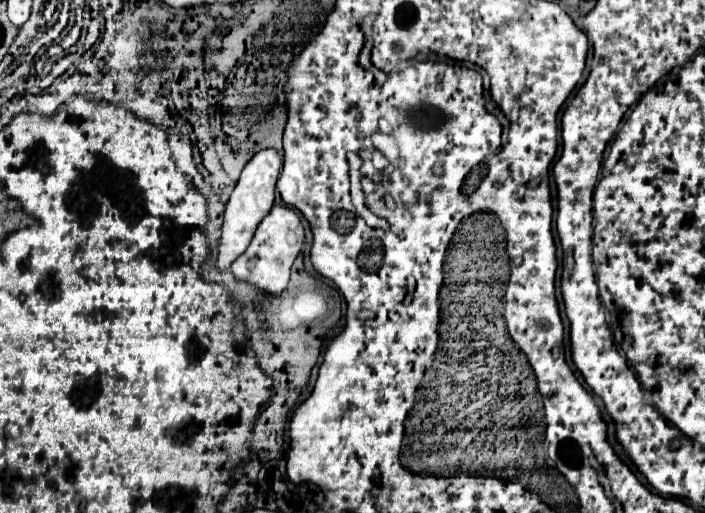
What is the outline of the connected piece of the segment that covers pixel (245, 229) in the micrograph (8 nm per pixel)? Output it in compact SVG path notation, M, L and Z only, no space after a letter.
M266 148L262 152L258 152L242 170L242 176L226 204L224 216L222 216L222 234L218 240L218 260L216 260L216 268L218 270L228 270L232 266L232 262L248 248L248 244L254 238L254 232L258 228L258 224L264 220L264 216L272 210L274 206L274 188L276 188L276 180L282 168L282 156L272 150Z

